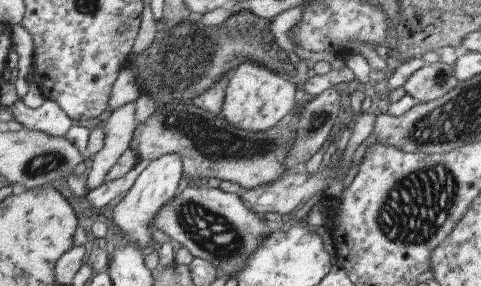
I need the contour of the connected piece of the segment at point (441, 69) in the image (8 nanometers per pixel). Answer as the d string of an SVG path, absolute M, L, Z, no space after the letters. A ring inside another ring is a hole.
M438 61L425 64L407 78L404 89L407 95L426 103L438 99L458 85L454 64Z

